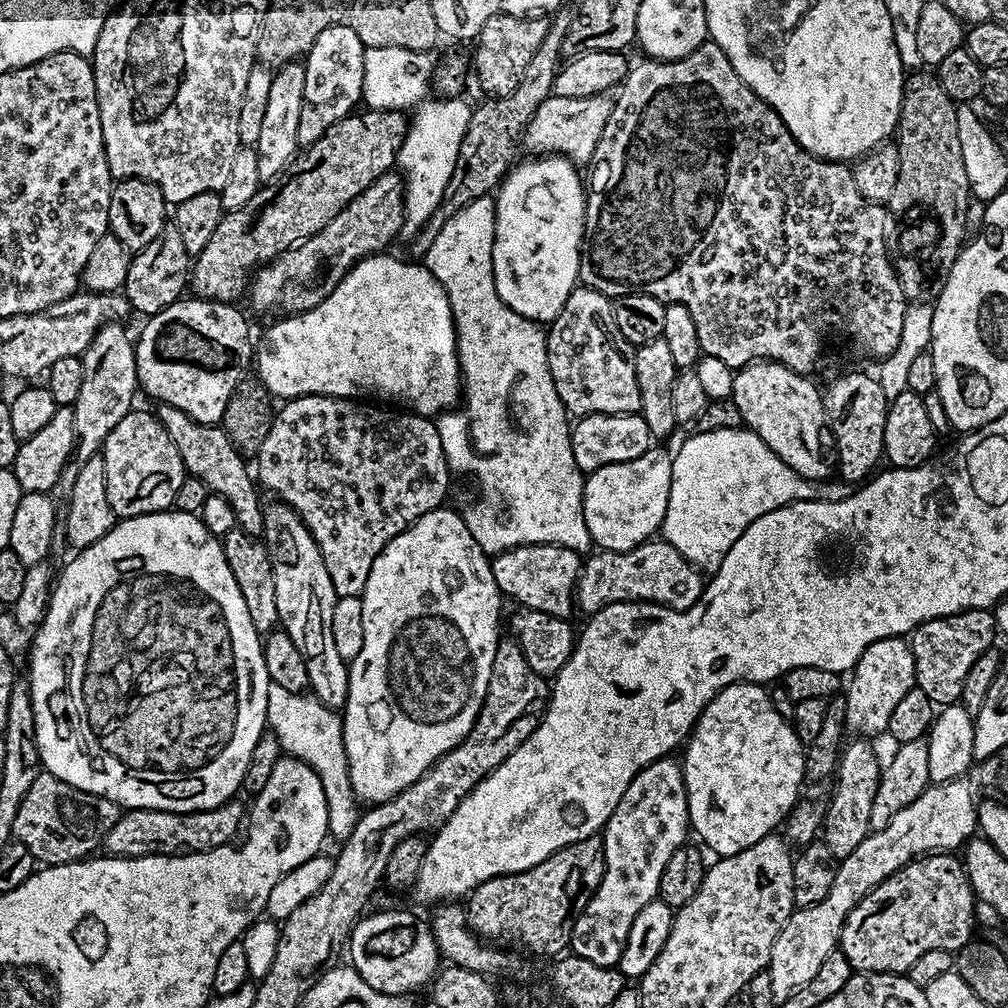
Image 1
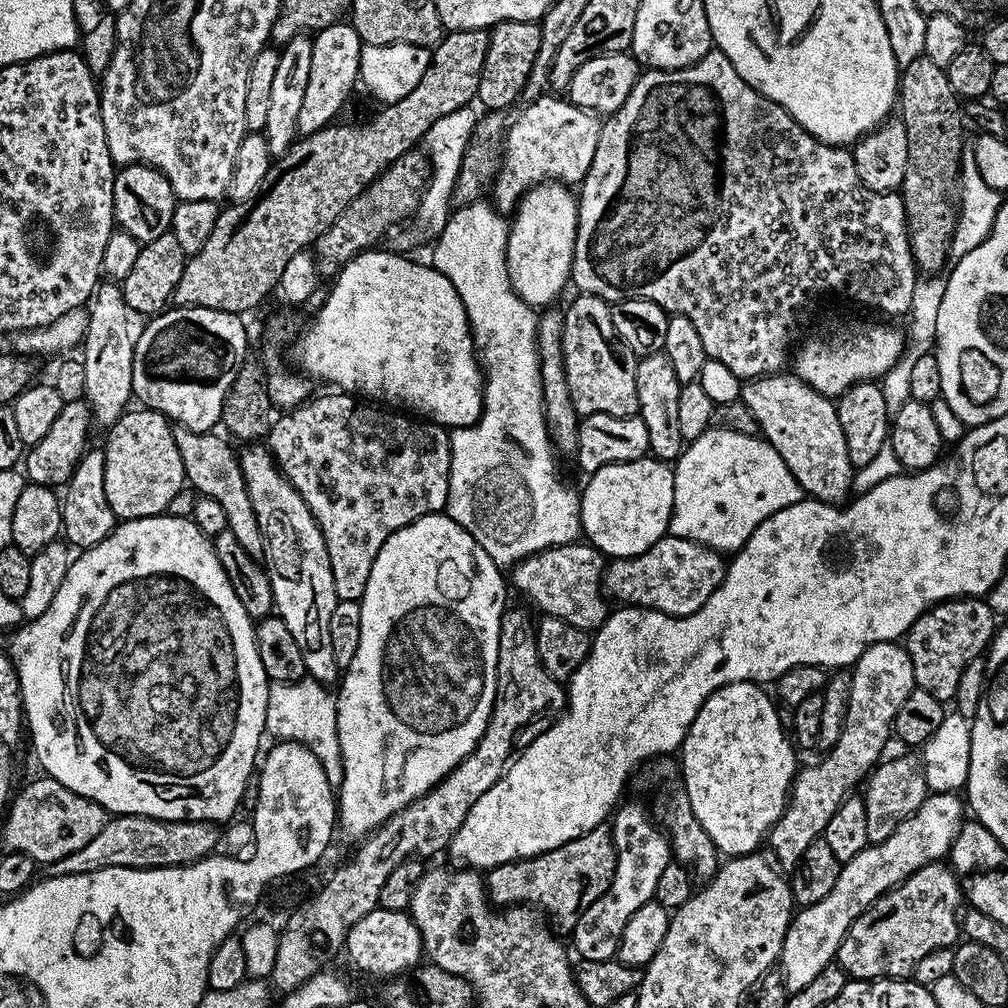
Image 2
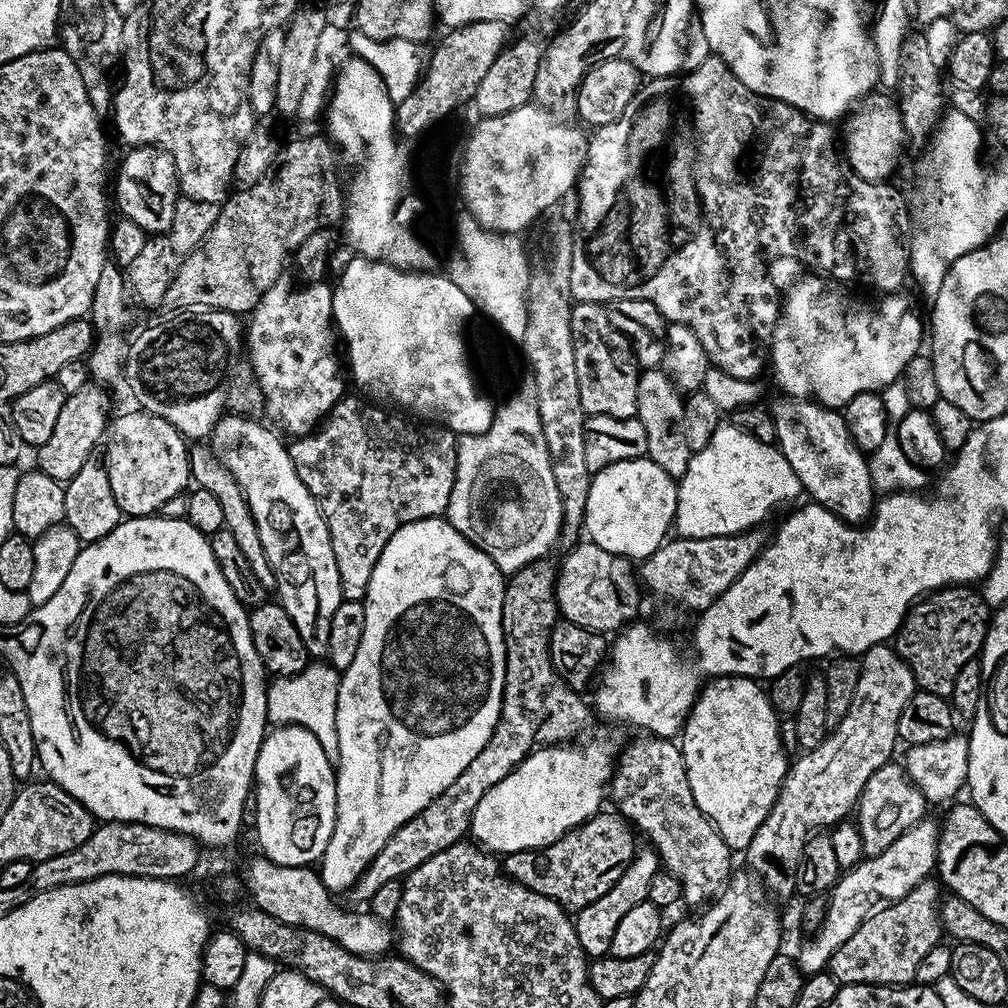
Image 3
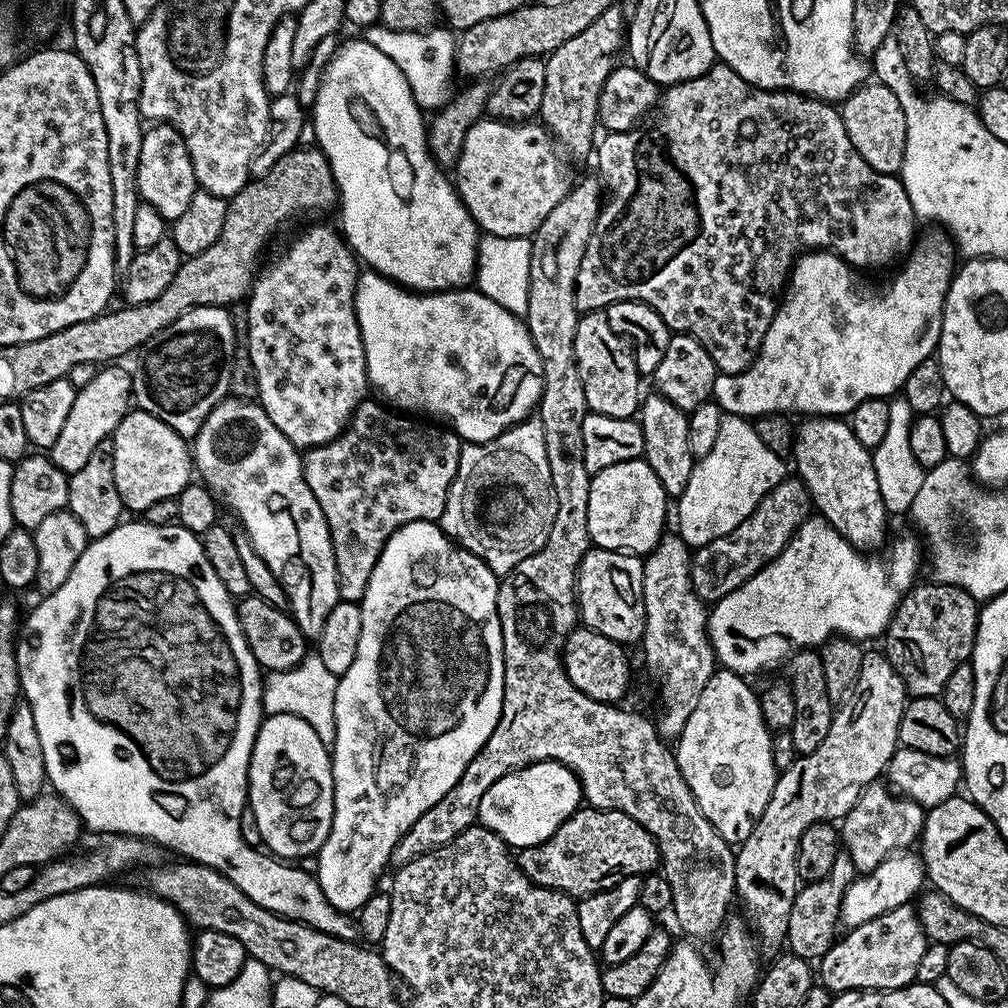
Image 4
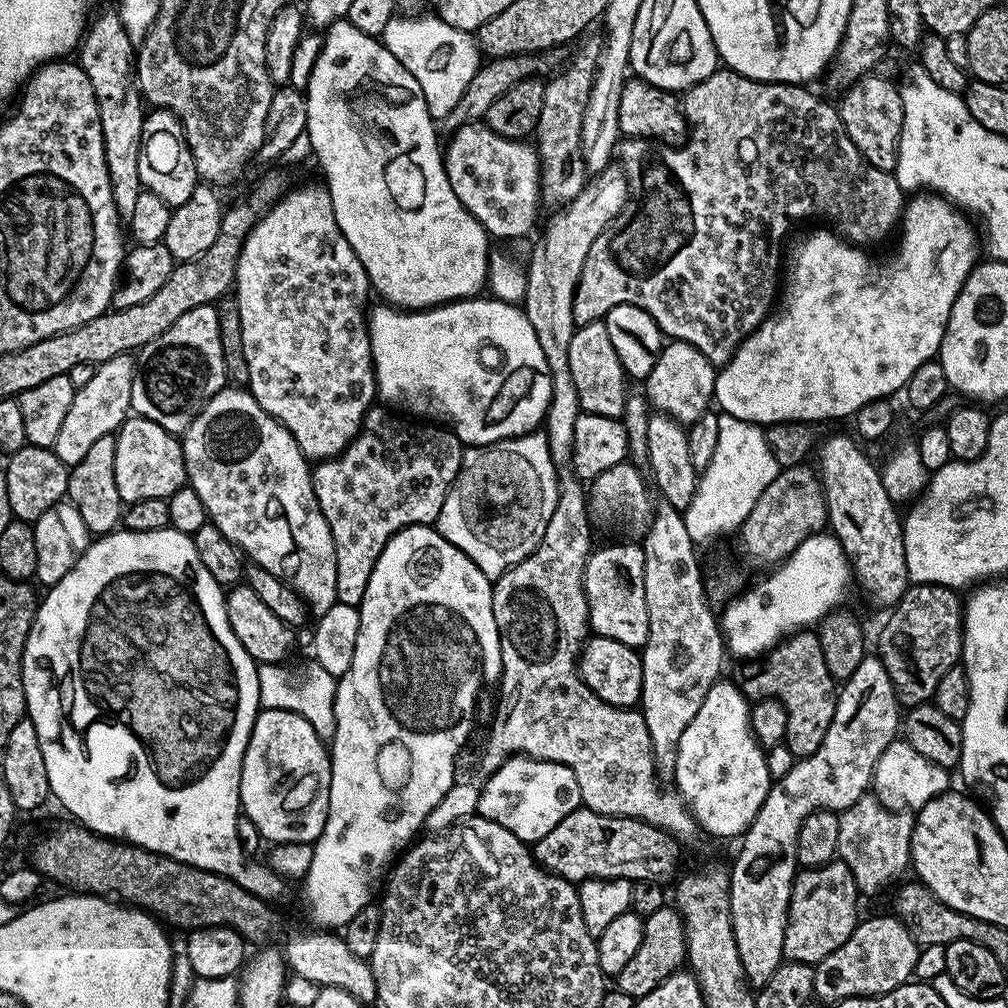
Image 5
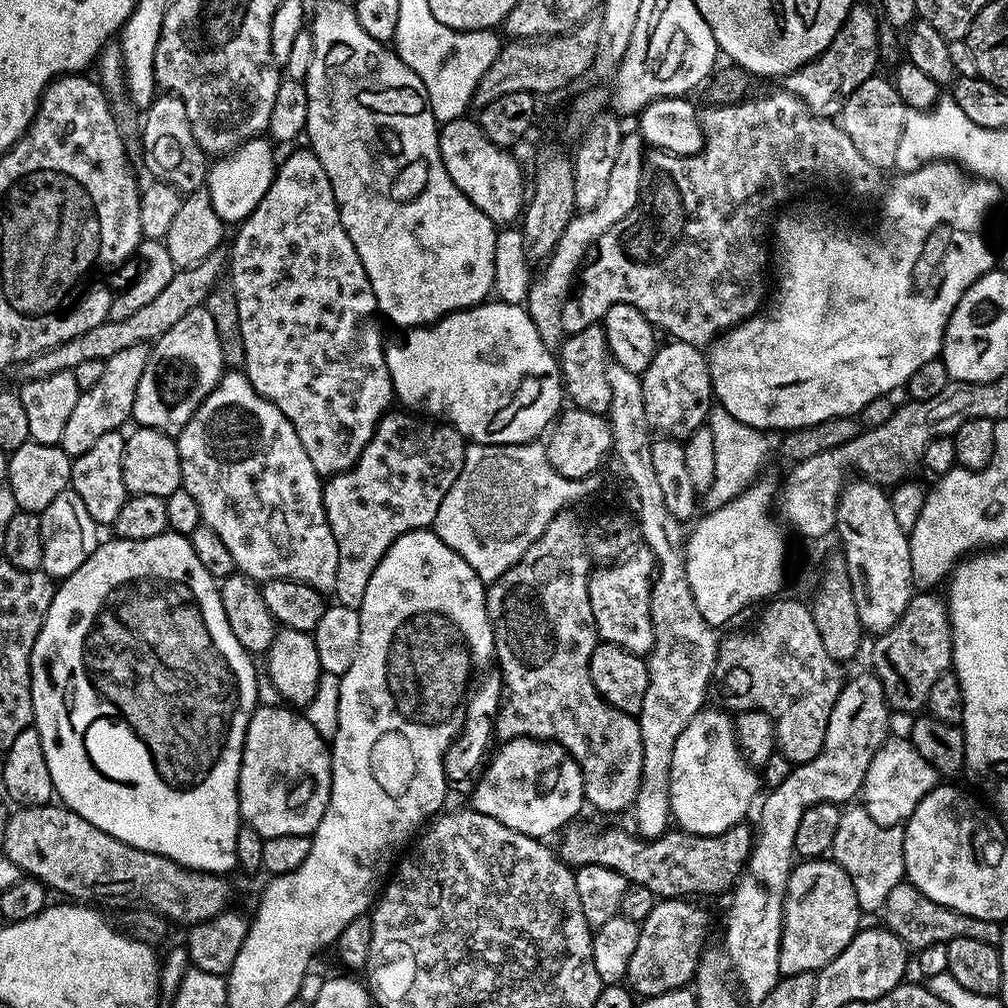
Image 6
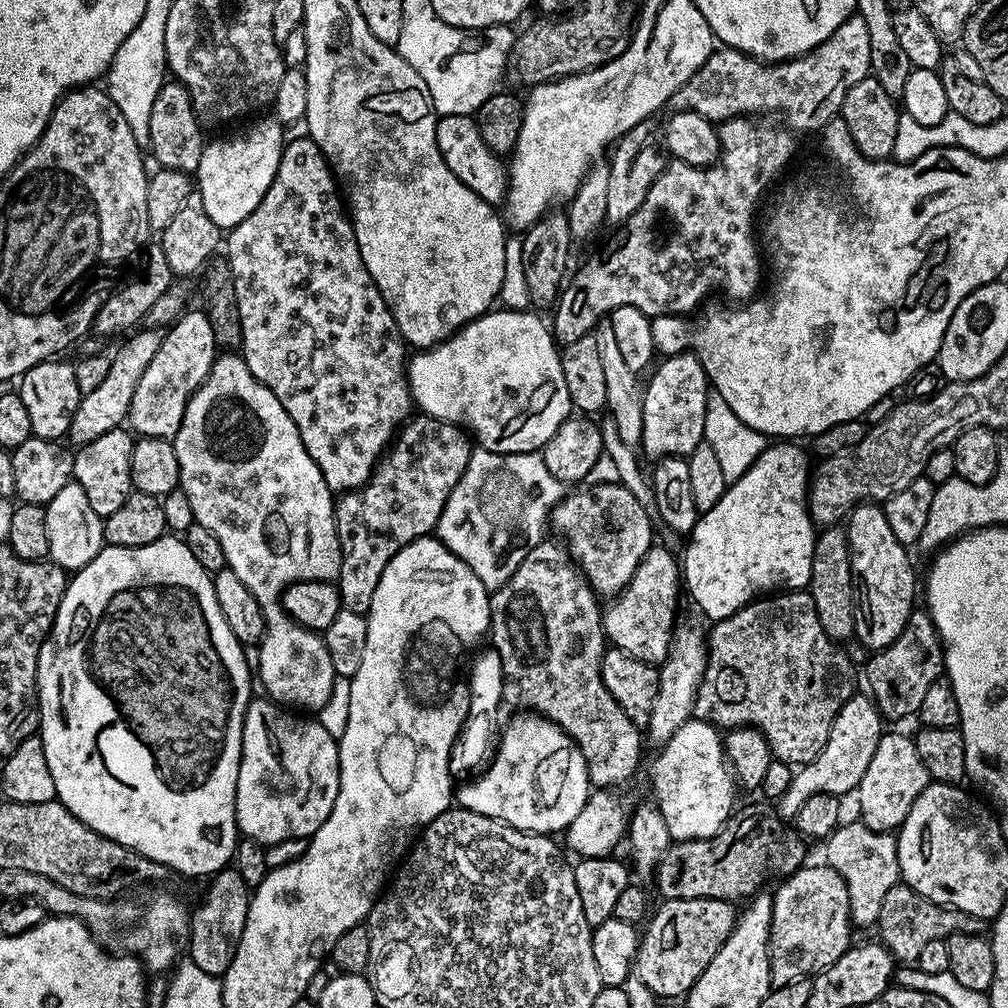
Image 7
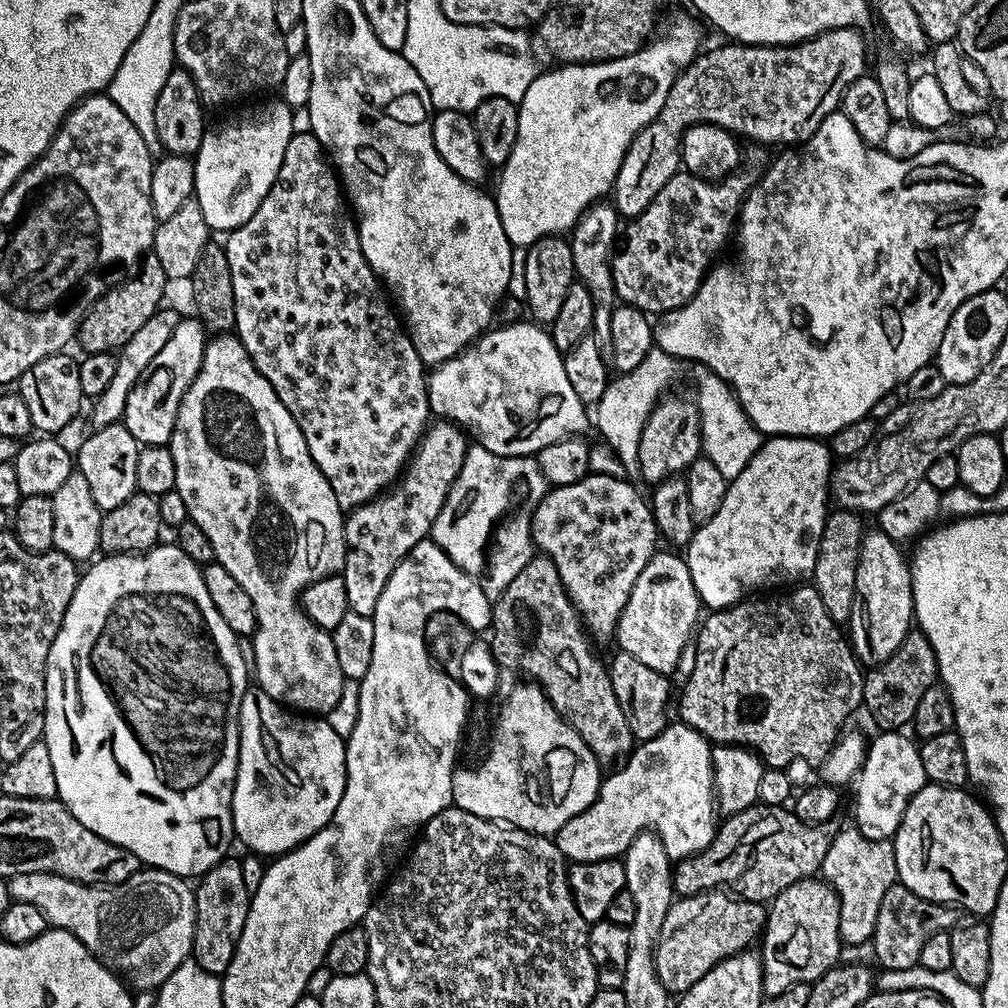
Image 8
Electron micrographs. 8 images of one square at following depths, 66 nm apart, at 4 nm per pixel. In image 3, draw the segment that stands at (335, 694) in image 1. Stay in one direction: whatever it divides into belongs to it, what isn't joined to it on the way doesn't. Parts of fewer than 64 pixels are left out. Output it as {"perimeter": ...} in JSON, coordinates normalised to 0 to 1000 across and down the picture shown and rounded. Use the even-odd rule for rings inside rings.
{"perimeter":[[[223,411],[212,423],[208,443],[220,462],[232,472],[236,482],[242,487],[242,493],[258,527],[264,554],[268,558],[270,568],[274,570],[272,587],[273,590],[278,590],[275,591],[276,598],[282,602],[284,609],[288,609],[292,621],[296,621],[296,629],[300,629],[302,645],[307,652],[321,653],[324,652],[327,637],[327,613],[341,594],[335,573],[335,558],[331,558],[331,546],[321,511],[318,510],[308,486],[304,486],[304,482],[296,474],[283,438],[278,438],[264,422],[257,421],[258,419],[249,413]]]}

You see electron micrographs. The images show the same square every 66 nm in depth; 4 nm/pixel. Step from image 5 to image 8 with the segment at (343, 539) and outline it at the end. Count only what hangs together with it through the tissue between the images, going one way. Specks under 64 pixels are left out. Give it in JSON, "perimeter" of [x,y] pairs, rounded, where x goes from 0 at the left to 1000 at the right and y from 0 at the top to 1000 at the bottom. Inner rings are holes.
{"perimeter":[[[439,415],[426,420],[421,427],[421,433],[413,442],[413,447],[402,460],[397,475],[372,496],[356,500],[342,511],[343,554],[339,570],[343,577],[343,597],[346,607],[369,611],[375,601],[375,593],[379,593],[379,585],[383,585],[383,577],[387,577],[387,569],[391,569],[395,558],[399,558],[399,554],[403,554],[403,550],[407,550],[411,542],[426,535],[431,518],[440,501],[440,495],[446,490],[458,466],[458,458],[462,454],[465,443],[465,434],[461,432],[455,421],[447,420]]]}

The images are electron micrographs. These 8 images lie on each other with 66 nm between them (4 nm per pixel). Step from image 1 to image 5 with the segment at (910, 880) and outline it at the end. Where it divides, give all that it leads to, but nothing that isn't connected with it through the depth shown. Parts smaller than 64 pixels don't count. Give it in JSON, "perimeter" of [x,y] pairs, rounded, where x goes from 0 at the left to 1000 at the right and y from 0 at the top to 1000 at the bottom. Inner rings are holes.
{"perimeter":[[[888,908],[865,909],[862,913],[854,912],[843,927],[843,931],[839,931],[839,935],[835,935],[835,938],[831,938],[831,942],[827,942],[827,946],[819,946],[819,950],[815,950],[815,954],[808,957],[810,962],[808,966],[809,991],[814,992],[821,998],[828,998],[832,992],[838,992],[844,988],[879,986],[906,971],[913,942],[914,938],[909,936],[903,923],[899,923],[899,919],[895,914],[889,912]]]}

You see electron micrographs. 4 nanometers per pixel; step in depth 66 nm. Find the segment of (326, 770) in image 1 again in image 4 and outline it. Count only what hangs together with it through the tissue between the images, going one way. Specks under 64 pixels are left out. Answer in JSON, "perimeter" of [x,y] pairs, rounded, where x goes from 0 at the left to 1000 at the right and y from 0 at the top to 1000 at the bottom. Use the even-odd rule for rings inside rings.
{"perimeter":[[[303,649],[294,663],[267,667],[260,675],[260,702],[265,709],[292,708],[300,716],[308,716],[312,728],[319,736],[328,740],[333,735],[333,713],[331,712],[331,692],[333,691],[334,671],[323,665],[319,653],[313,649]]]}

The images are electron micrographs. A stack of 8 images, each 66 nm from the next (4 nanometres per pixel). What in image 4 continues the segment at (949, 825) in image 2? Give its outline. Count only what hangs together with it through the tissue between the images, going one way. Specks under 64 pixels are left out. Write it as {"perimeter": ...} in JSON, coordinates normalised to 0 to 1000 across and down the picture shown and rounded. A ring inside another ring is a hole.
{"perimeter":[[[898,843],[889,845],[886,849],[881,849],[879,855],[872,857],[865,865],[850,868],[849,874],[837,884],[835,891],[835,903],[833,904],[833,916],[838,922],[855,919],[855,915],[863,915],[891,899],[908,894],[912,890],[919,877],[919,866],[917,864],[917,854],[913,852],[908,844]]]}

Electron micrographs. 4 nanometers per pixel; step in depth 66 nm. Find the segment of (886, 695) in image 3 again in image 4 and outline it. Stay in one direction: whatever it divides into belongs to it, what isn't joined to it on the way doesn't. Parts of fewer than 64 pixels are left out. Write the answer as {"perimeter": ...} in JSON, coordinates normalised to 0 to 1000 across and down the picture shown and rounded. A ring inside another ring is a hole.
{"perimeter":[[[858,646],[855,669],[851,669],[851,677],[847,677],[840,694],[828,703],[815,740],[799,750],[791,749],[785,760],[771,769],[768,788],[764,788],[764,796],[760,804],[756,804],[756,812],[752,812],[744,831],[740,831],[730,845],[730,889],[738,892],[737,908],[755,941],[773,941],[782,932],[784,903],[792,884],[790,848],[796,827],[809,817],[836,813],[837,809],[851,796],[859,780],[870,777],[878,769],[883,752],[893,738],[891,716],[895,716],[898,697],[897,678],[895,673],[891,673],[891,665],[883,661],[876,646]]]}

